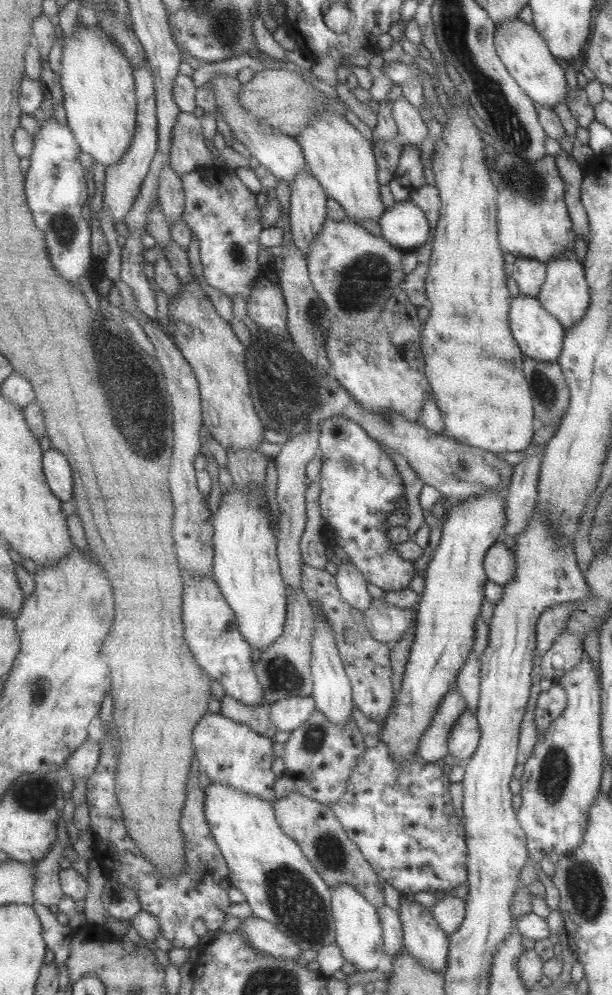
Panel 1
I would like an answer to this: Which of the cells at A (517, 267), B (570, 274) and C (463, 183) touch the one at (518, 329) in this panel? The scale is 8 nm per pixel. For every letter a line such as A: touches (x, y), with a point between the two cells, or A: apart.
A: touches (527, 295)
B: touches (550, 314)
C: touches (510, 330)

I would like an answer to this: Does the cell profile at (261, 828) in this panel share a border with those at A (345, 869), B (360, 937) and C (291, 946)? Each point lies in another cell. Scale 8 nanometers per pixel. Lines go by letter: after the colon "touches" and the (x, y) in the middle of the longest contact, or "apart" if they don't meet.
A: touches (301, 848)
B: touches (334, 915)
C: touches (278, 929)

